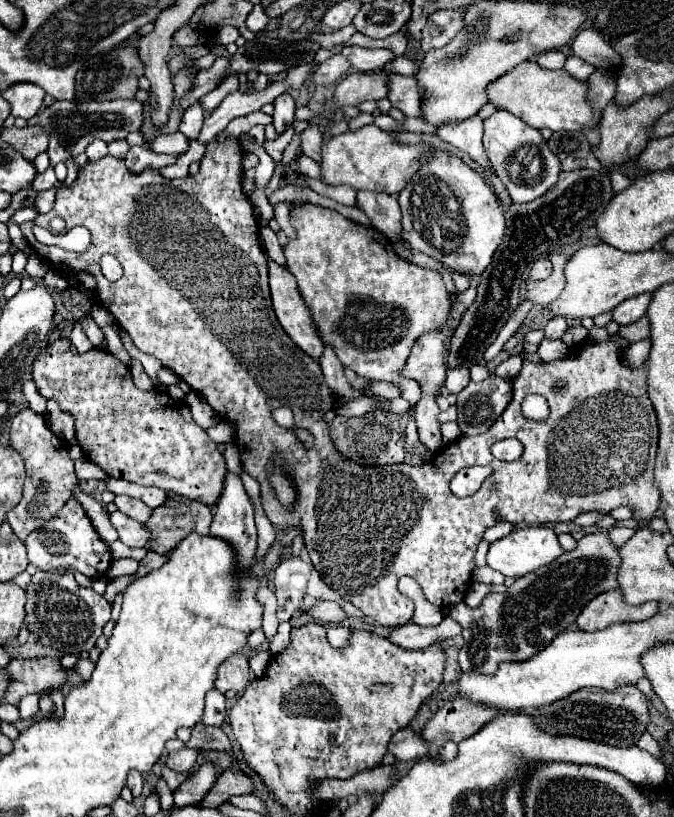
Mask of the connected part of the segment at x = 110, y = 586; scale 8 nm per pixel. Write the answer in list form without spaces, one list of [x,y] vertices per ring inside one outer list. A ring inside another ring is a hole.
[[[135,576],[111,578],[111,580],[107,582],[107,590],[105,590],[105,594],[103,594],[103,596],[105,596],[105,600],[107,600],[107,602],[113,602],[113,598],[115,598],[115,596],[117,596],[117,594],[119,594],[119,592],[121,592],[121,590],[123,590],[123,588],[133,580],[133,578],[135,578]]]

